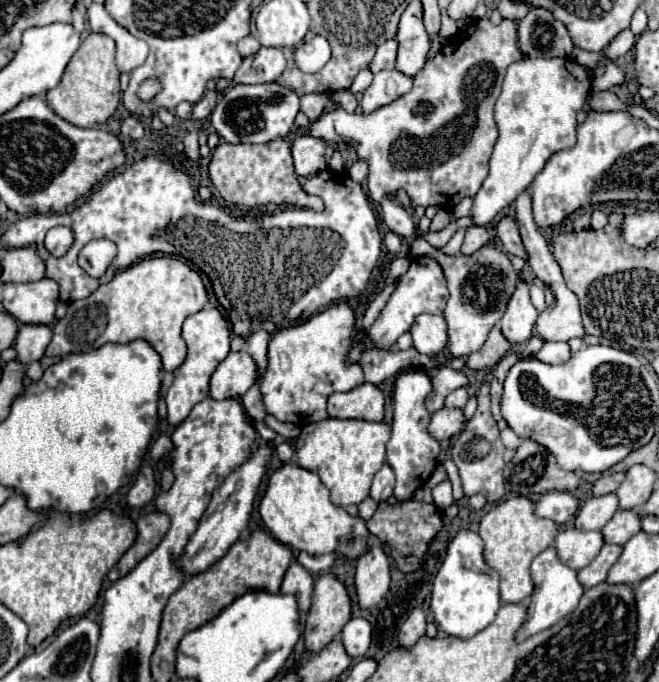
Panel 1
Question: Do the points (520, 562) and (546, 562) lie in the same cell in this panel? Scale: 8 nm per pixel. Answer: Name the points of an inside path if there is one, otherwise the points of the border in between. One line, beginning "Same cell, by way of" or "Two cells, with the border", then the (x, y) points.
Two cells, with the border (527, 603), (531, 599), (533, 592), (530, 572), (531, 563), (538, 554), (554, 546)

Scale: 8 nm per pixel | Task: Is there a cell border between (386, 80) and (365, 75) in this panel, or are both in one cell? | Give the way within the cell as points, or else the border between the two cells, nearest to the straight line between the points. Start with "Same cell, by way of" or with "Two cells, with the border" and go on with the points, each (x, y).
Two cells, with the border (360, 97), (370, 87), (370, 84), (373, 80), (373, 75)

